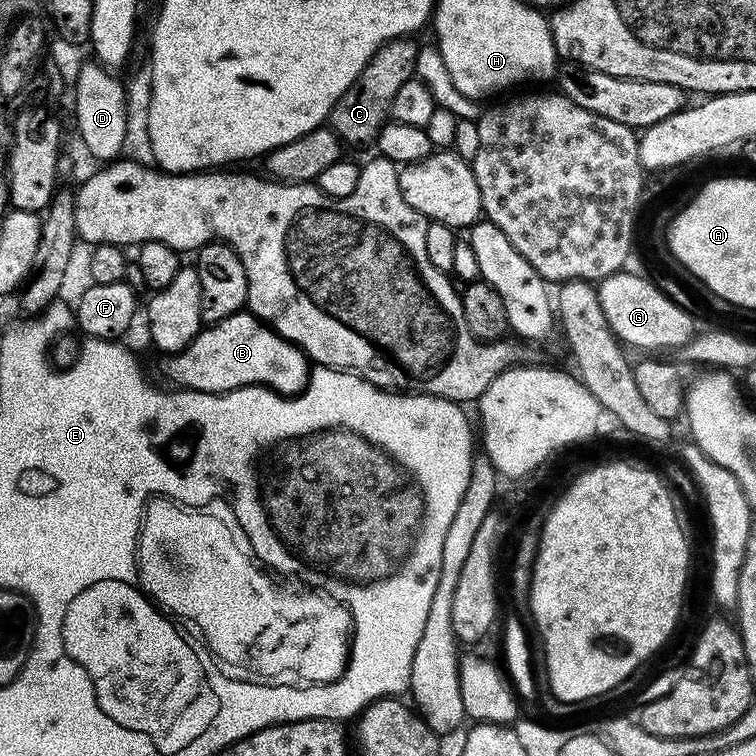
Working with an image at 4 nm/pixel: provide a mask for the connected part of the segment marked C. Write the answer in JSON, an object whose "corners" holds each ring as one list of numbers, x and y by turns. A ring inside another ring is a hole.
{"corners":[[415,39,387,40,370,58,370,62,366,62,366,66,360,71,358,78,354,78,354,82,341,94,338,102,334,102,327,123,335,132,336,137,345,145,371,145,378,138,382,126,388,123,390,105,394,103,398,89,405,82,414,79,416,74,416,59,420,48,412,40]]}

